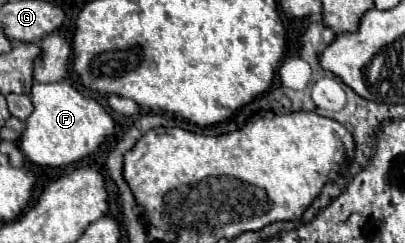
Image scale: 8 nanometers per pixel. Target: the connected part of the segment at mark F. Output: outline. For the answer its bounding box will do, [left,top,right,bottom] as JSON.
[20,81,114,167]

